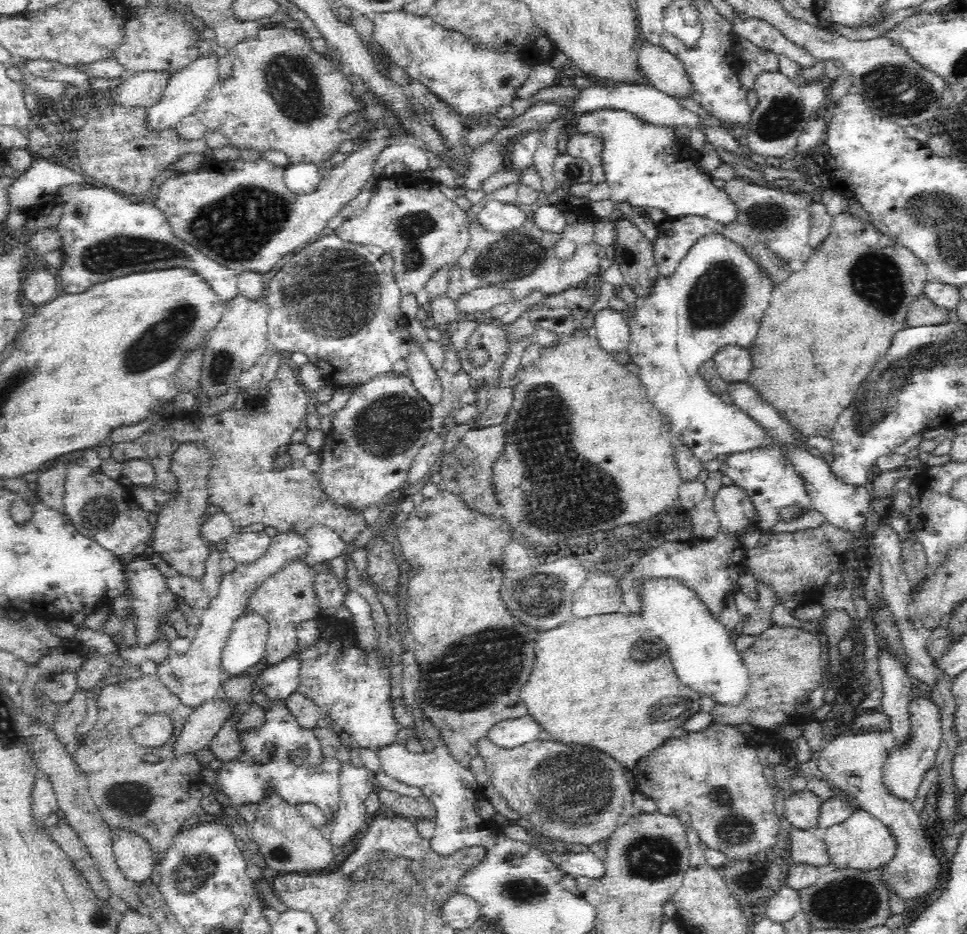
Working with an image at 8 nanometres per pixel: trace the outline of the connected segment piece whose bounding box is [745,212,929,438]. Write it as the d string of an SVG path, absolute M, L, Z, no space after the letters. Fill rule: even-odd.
M849 212L840 213L833 217L830 234L813 253L804 258L804 263L805 267L802 272L793 273L792 277L788 278L786 282L782 282L780 286L776 285L776 290L774 290L774 294L772 294L770 308L766 310L766 314L764 314L764 318L762 318L762 322L760 322L760 330L758 330L758 334L754 337L749 348L752 359L752 370L748 373L745 381L755 390L757 396L759 396L759 400L761 400L761 402L767 402L767 404L774 408L774 411L778 413L778 417L780 417L781 420L785 420L793 430L800 432L800 434L805 437L824 436L824 438L830 438L838 416L840 416L840 412L846 410L846 408L852 404L852 398L854 398L854 394L856 394L856 390L858 390L858 384L868 376L868 370L872 370L876 358L880 358L880 354L884 354L884 350L888 350L888 346L890 346L890 342L892 342L892 334L907 326L906 318L908 308L910 308L912 301L916 300L916 297L924 294L924 287L929 281L927 278L928 268L912 250L896 242L893 237L882 234L878 228L872 225L871 220L860 220ZM862 326L882 328L882 336L880 336L880 330L862 328ZM852 328L856 330L856 334L848 334L848 332L846 332L846 330L852 330Z

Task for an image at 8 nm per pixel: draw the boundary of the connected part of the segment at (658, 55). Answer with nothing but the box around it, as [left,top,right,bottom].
[636,41,691,98]

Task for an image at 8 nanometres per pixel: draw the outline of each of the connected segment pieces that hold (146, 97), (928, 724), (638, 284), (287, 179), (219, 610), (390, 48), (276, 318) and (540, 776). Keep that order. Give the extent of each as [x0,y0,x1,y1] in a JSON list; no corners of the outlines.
[[110,72,172,107],[881,696,942,803],[610,211,659,297],[283,163,324,195],[157,531,307,709],[372,9,532,118],[266,231,412,388],[478,737,641,846]]

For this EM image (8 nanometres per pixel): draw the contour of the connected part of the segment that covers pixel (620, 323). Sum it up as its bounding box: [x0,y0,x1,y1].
[591,307,629,351]

